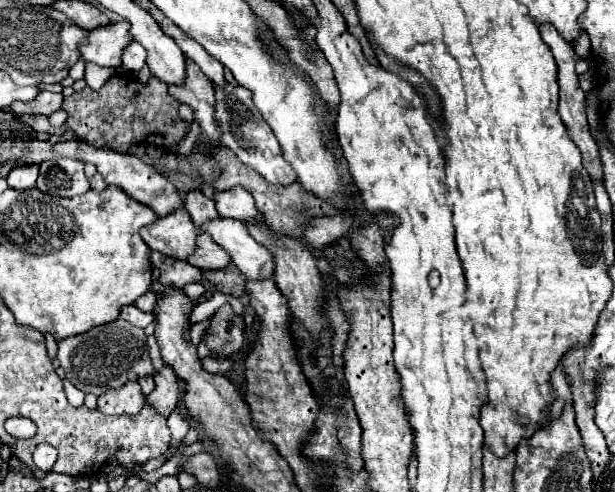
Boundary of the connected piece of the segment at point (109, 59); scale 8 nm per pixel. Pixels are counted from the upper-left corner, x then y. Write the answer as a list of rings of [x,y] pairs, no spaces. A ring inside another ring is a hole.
[[[129,21],[109,23],[105,27],[93,29],[89,41],[81,43],[81,57],[101,67],[121,67],[121,53],[133,41],[129,35]]]

